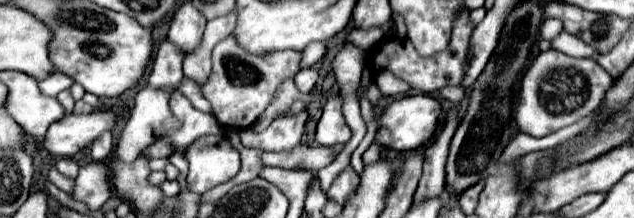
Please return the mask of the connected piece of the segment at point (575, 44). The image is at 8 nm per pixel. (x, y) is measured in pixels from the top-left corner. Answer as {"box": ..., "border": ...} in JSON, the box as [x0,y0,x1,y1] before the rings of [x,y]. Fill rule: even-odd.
{"box":[551,32,597,56],"border":[[[561,32],[557,34],[553,40],[551,40],[551,46],[559,52],[565,52],[569,56],[595,56],[597,50],[591,50],[591,46],[587,46],[585,42],[581,42],[579,38],[567,34],[567,32]]]}

